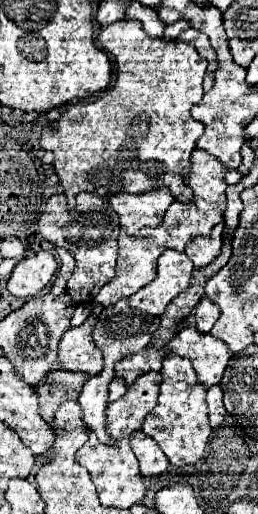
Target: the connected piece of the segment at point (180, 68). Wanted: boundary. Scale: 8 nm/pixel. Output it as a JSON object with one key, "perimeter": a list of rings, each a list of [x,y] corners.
{"perimeter":[[[119,20],[103,28],[97,36],[97,44],[115,56],[115,84],[95,102],[63,104],[63,108],[59,108],[59,118],[43,126],[41,132],[41,148],[55,154],[53,168],[59,176],[59,184],[65,188],[68,208],[74,205],[72,202],[79,192],[93,192],[101,198],[109,198],[119,192],[143,194],[157,188],[169,188],[177,202],[189,204],[193,200],[193,192],[185,184],[185,178],[191,172],[191,152],[205,130],[205,124],[193,120],[189,110],[203,98],[207,60],[199,58],[191,44],[147,38],[137,20]]]}

